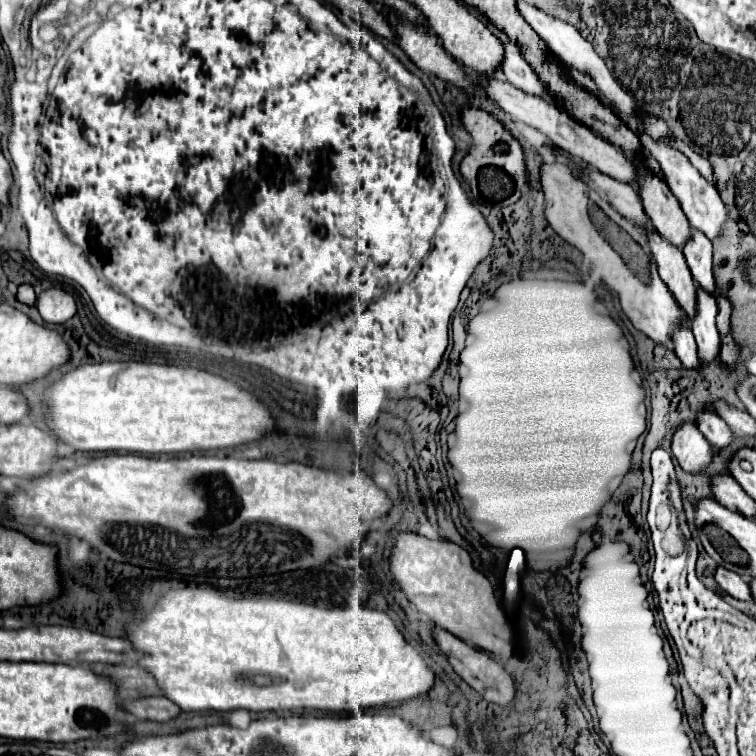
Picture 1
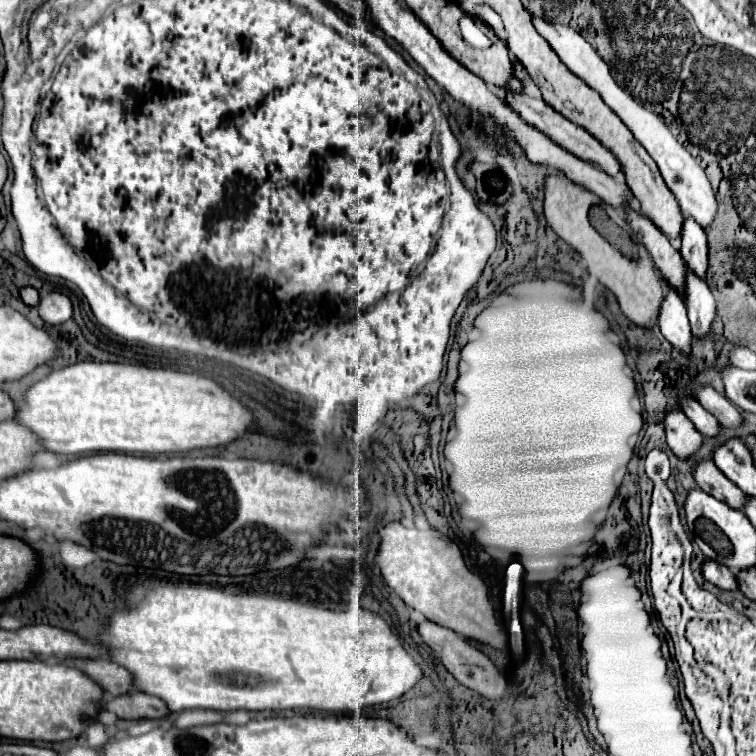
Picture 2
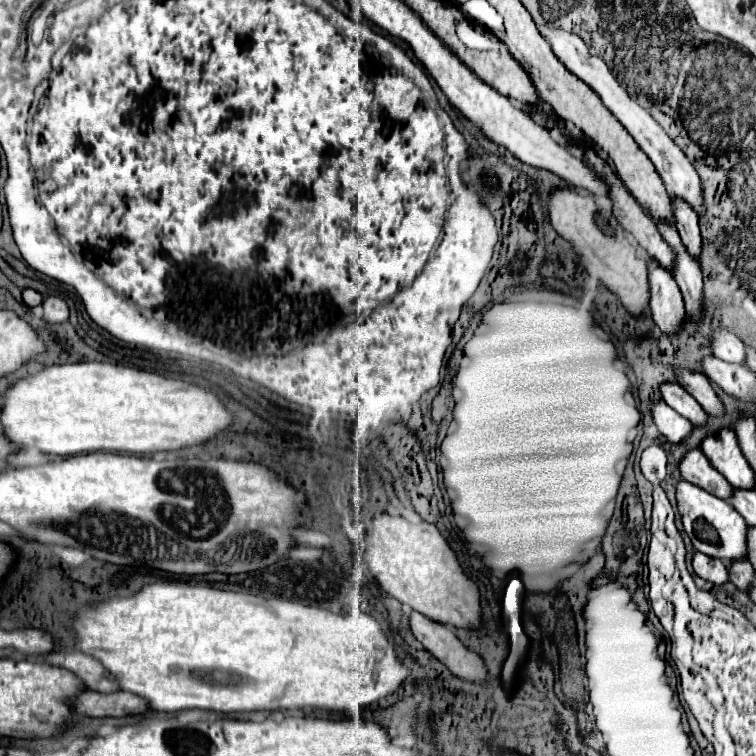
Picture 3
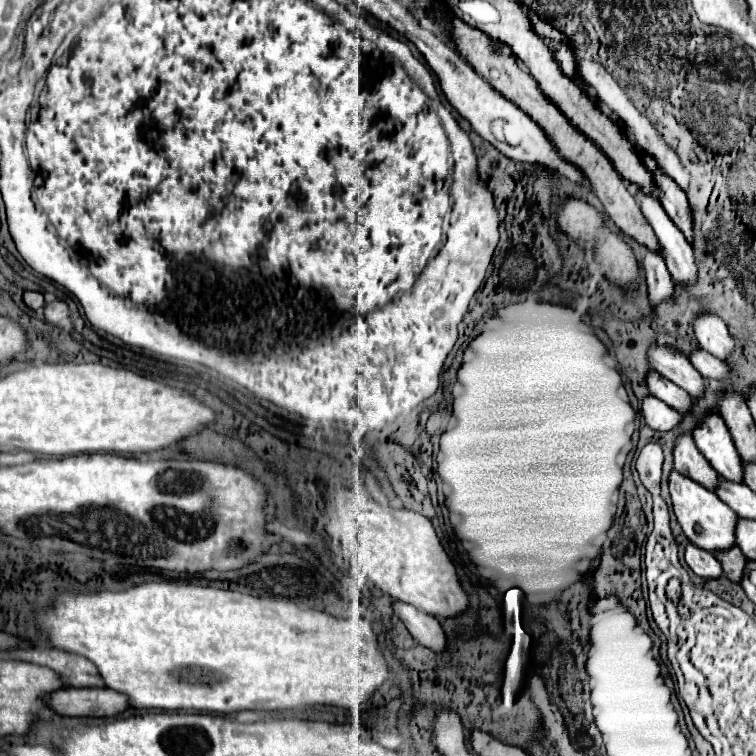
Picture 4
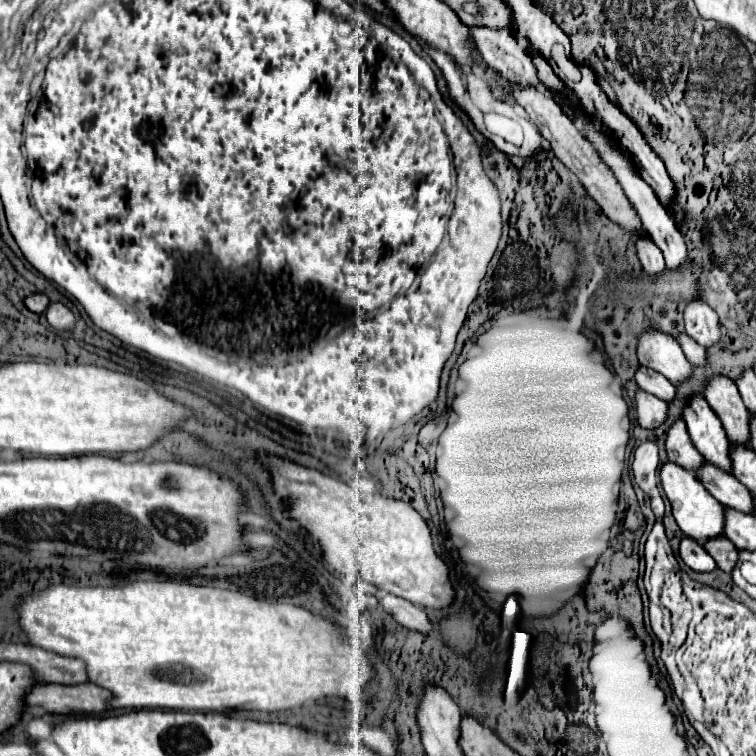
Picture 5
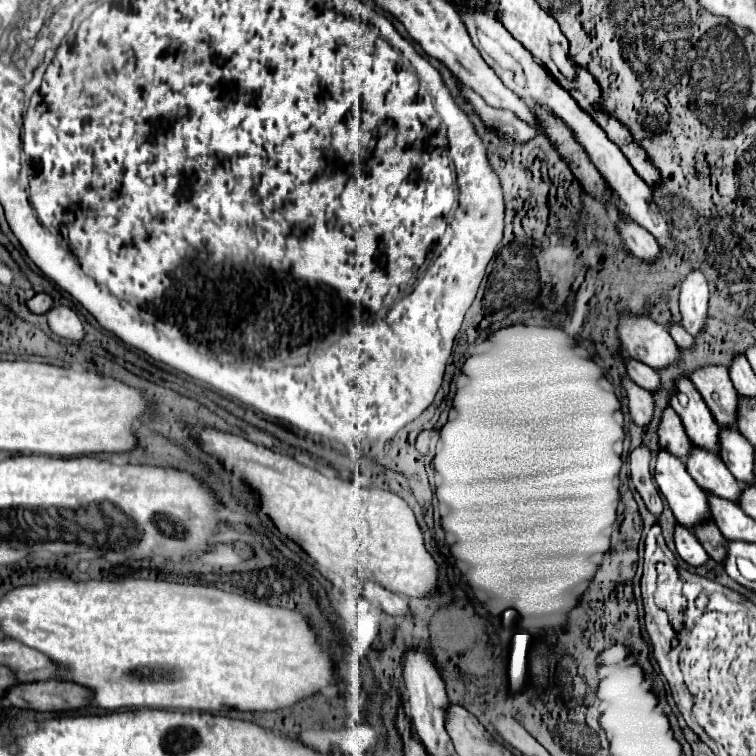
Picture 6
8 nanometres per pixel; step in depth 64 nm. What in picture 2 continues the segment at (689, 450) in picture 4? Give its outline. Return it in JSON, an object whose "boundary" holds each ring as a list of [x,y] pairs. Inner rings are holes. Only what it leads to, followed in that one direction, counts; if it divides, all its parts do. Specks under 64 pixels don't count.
{"boundary":[[[698,462],[696,470],[694,470],[694,478],[698,482],[698,486],[708,492],[710,496],[714,496],[716,500],[732,506],[734,510],[742,510],[744,502],[746,502],[746,494],[732,482],[728,480],[714,462]]]}

